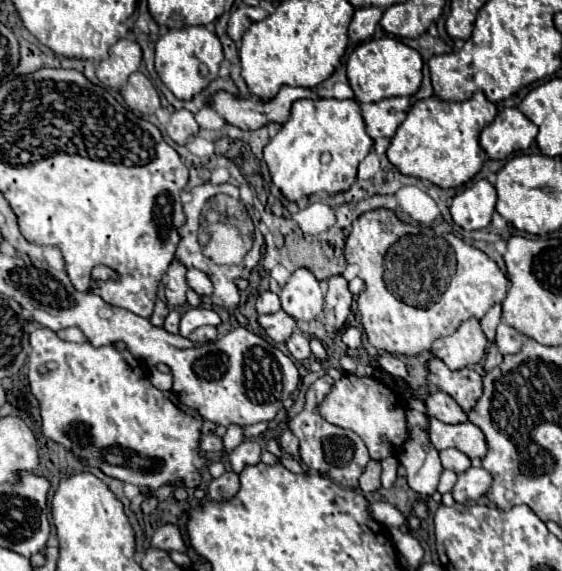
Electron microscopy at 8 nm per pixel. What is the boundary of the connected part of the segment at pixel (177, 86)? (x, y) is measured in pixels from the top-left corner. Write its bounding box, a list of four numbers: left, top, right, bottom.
[156,27,222,95]

